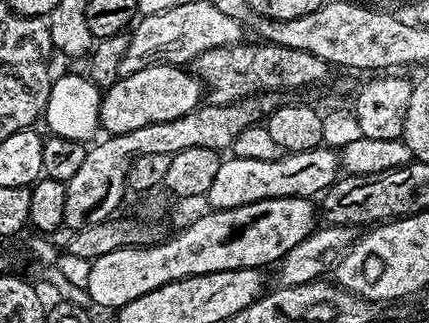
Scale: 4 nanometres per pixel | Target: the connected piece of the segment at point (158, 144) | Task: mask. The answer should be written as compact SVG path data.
M269 95L245 97L242 101L232 101L229 105L205 103L196 111L183 115L179 119L151 123L135 131L106 136L104 138L106 141L98 140L86 152L79 171L75 171L75 175L71 175L71 179L65 182L67 204L63 215L68 228L71 227L70 230L76 231L83 227L91 227L91 223L110 220L120 210L117 208L120 207L121 200L127 197L125 187L127 171L131 163L139 159L139 155L175 154L179 151L187 151L187 147L228 150L233 144L235 135L239 135L239 131L243 131L249 125L258 124L263 115L272 113L274 108L274 98Z

